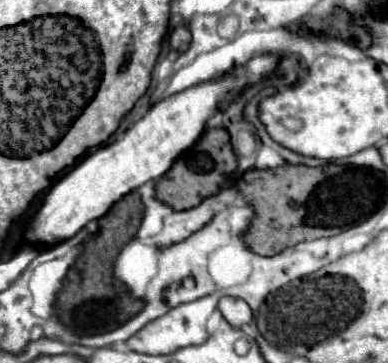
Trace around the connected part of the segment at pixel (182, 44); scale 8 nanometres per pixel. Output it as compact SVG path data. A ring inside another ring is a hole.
M175 26L175 28L171 30L171 34L169 34L169 44L171 44L171 48L175 48L177 52L187 50L189 40L191 40L191 34L189 34L189 30L187 30L185 26Z

